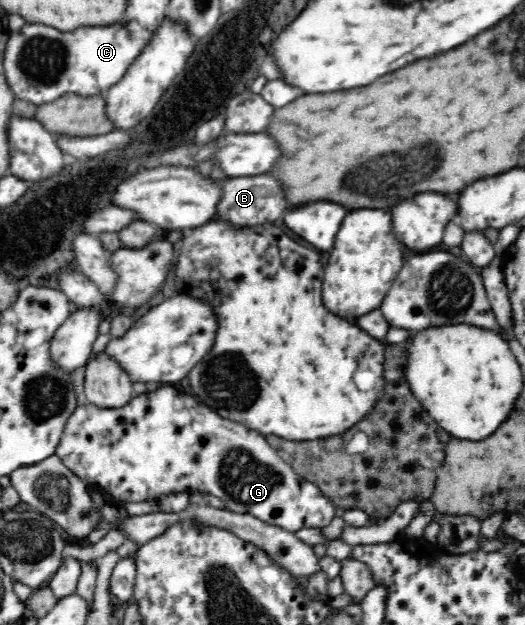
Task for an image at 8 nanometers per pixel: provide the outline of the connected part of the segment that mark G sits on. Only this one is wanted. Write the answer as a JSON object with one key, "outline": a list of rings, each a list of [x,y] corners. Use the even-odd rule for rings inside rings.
{"outline":[[[163,384],[155,391],[146,391],[143,394],[139,394],[123,408],[101,408],[89,402],[85,402],[84,405],[78,405],[65,424],[61,442],[59,442],[59,447],[56,449],[56,455],[61,458],[65,466],[69,467],[73,473],[81,477],[89,486],[111,493],[116,500],[119,500],[120,504],[127,501],[157,501],[161,495],[201,490],[220,498],[224,502],[225,508],[229,511],[252,514],[267,523],[281,526],[281,528],[291,532],[302,528],[325,528],[325,526],[329,526],[329,523],[337,514],[337,506],[325,493],[321,492],[318,485],[313,483],[313,481],[305,480],[299,473],[295,472],[291,465],[283,462],[277,452],[263,440],[263,436],[259,436],[255,430],[245,428],[245,425],[240,422],[223,418],[211,412],[204,404],[200,404],[195,397],[179,391],[173,384]]]}

